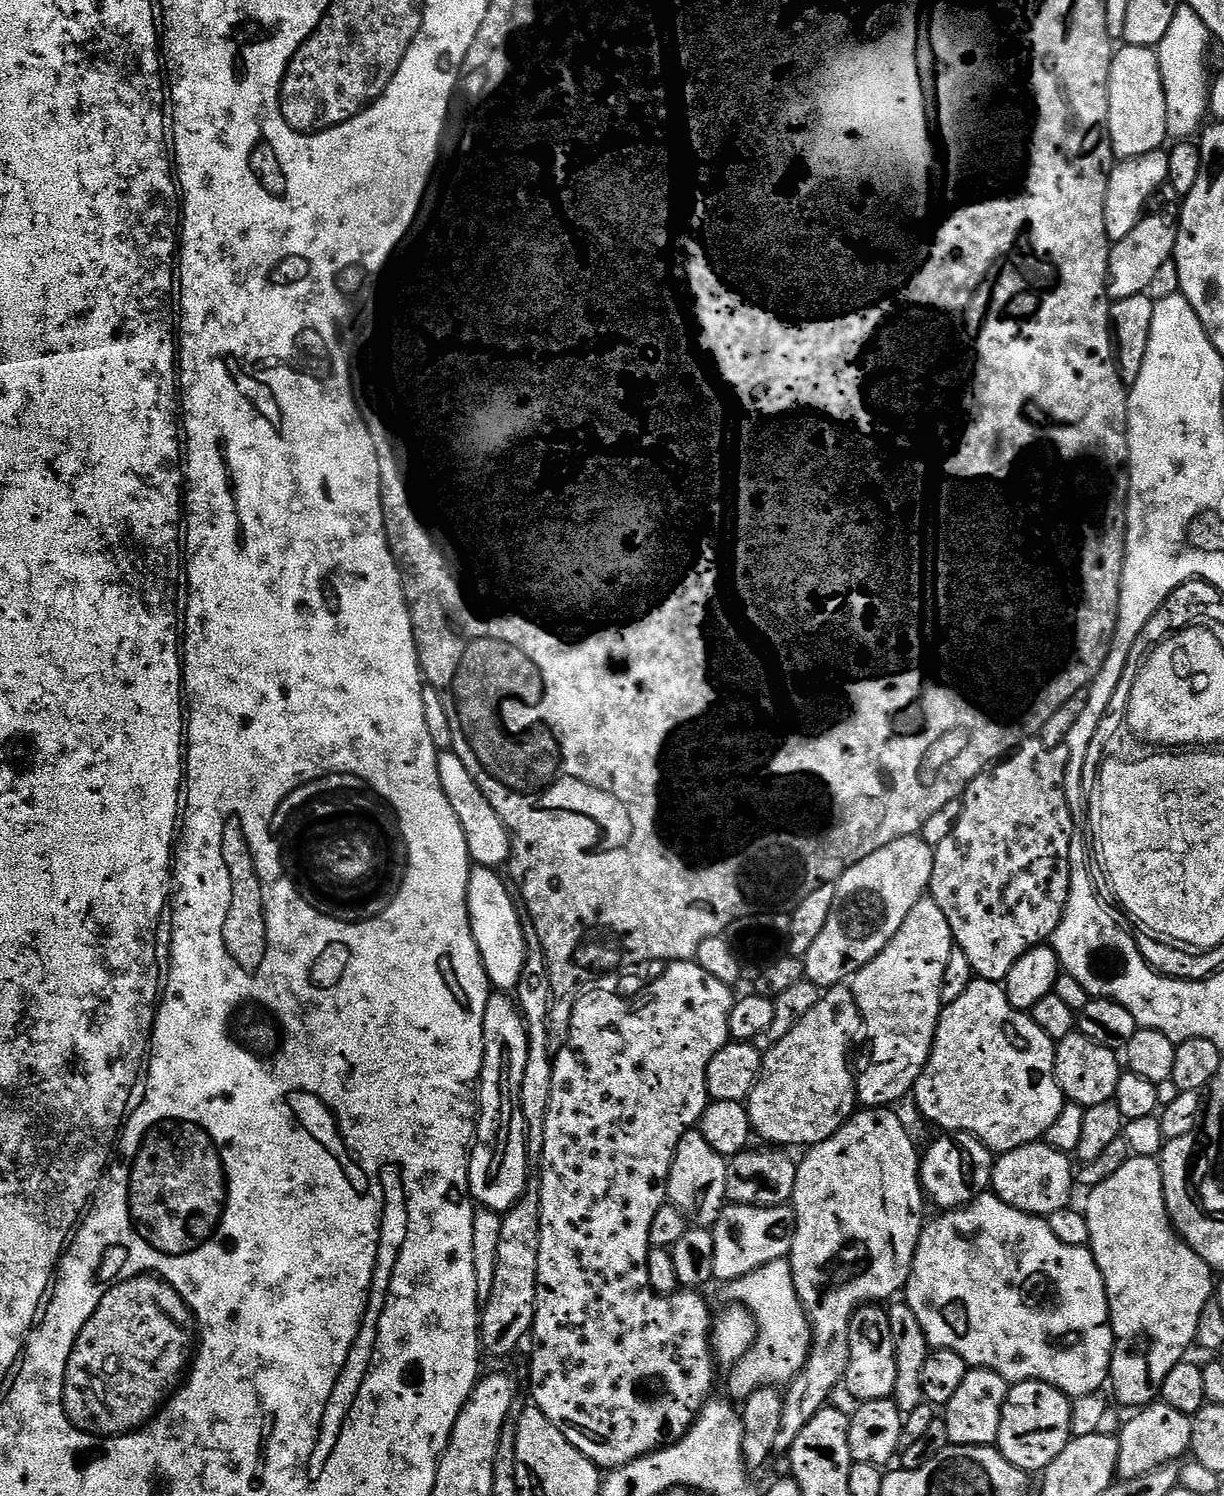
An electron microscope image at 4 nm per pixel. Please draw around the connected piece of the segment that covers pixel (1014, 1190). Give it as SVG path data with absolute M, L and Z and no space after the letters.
M1048 1142L1023 1144L1003 1153L993 1163L991 1191L1002 1202L1014 1206L1017 1212L1047 1218L1052 1213L1069 1207L1072 1196L1072 1164L1064 1152L1051 1148Z

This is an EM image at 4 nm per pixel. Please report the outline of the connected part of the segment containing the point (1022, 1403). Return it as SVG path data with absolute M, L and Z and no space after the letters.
M1021 1380L1013 1383L1004 1400L1000 1415L998 1447L1015 1468L1023 1468L1029 1474L1047 1468L1058 1454L1062 1454L1072 1439L1072 1407L1069 1397L1054 1386L1041 1380Z

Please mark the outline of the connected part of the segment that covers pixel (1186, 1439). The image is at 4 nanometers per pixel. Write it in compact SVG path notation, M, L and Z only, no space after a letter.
M1153 1402L1141 1407L1133 1416L1136 1416L1133 1420L1123 1421L1118 1433L1120 1449L1116 1470L1123 1479L1132 1480L1135 1476L1154 1472L1169 1462L1179 1461L1179 1456L1191 1449L1193 1417L1189 1413L1174 1410L1174 1406L1163 1402Z

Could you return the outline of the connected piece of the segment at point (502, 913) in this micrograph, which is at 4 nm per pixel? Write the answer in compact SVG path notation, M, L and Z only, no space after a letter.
M475 865L469 871L468 912L472 933L479 946L481 960L487 971L489 983L496 989L513 991L527 965L526 928L518 916L518 910L510 892L498 872L488 866Z

